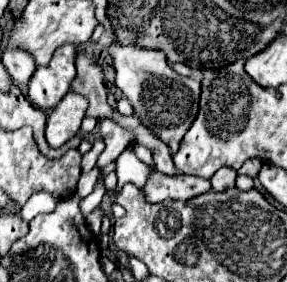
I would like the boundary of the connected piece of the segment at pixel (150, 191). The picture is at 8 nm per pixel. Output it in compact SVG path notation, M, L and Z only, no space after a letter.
M154 171L146 185L142 187L148 203L162 203L166 199L192 199L194 195L202 195L210 191L210 181L192 175L164 175Z

